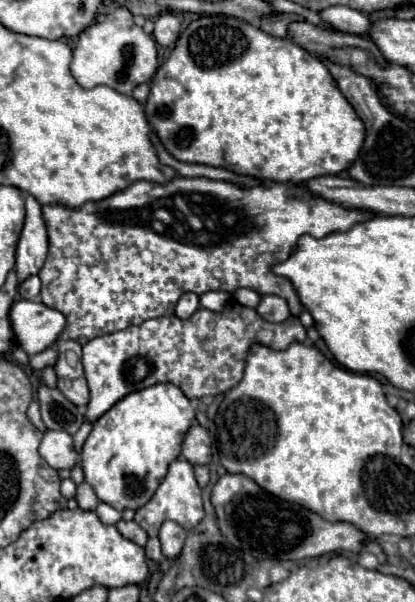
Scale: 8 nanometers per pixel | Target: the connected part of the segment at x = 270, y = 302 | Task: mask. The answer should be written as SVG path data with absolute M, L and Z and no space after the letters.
M264 295L256 307L256 311L266 319L266 321L272 321L272 323L280 323L284 321L290 311L288 311L288 303L278 297L278 295Z

